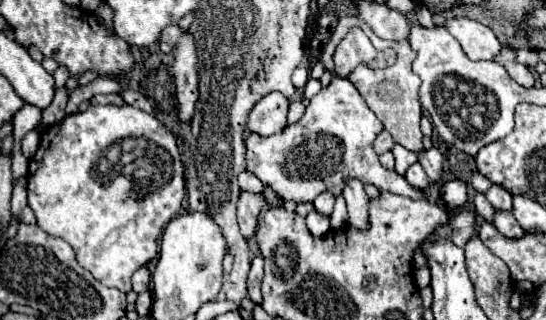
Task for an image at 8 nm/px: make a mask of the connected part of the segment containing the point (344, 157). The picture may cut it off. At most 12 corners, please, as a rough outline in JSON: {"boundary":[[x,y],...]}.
{"boundary":[[360,27],[304,117],[246,137],[246,163],[284,201],[342,193],[356,177],[424,197],[380,165],[384,129],[348,75],[386,67]]}

